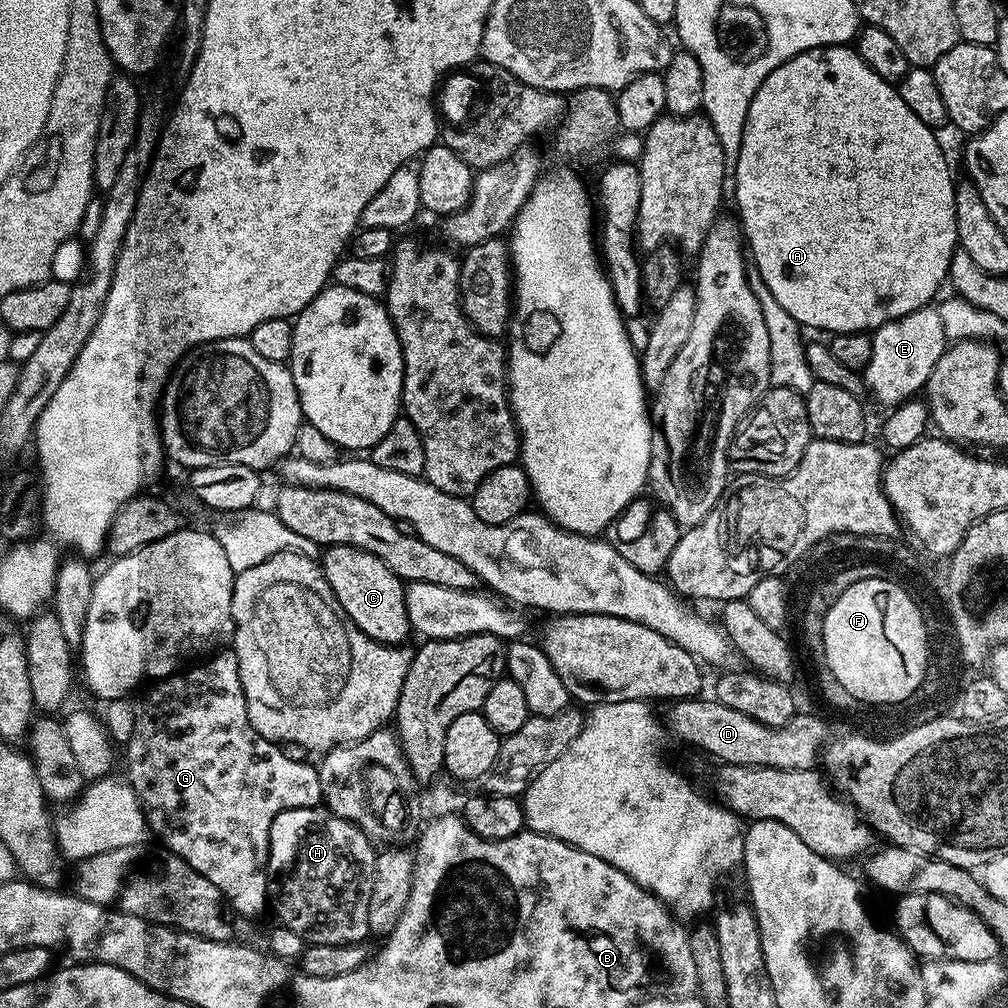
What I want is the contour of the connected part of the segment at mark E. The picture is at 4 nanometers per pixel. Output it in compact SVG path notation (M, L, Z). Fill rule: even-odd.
M929 306L927 308L919 308L910 314L906 314L897 320L891 320L875 329L871 333L872 345L874 346L874 354L870 354L870 366L866 366L862 373L864 382L869 393L876 395L876 400L880 404L885 404L885 409L891 410L897 404L903 404L905 400L913 399L917 395L916 392L927 385L930 374L934 370L934 366L938 362L938 358L944 352L949 338L943 330L942 314L939 307Z

